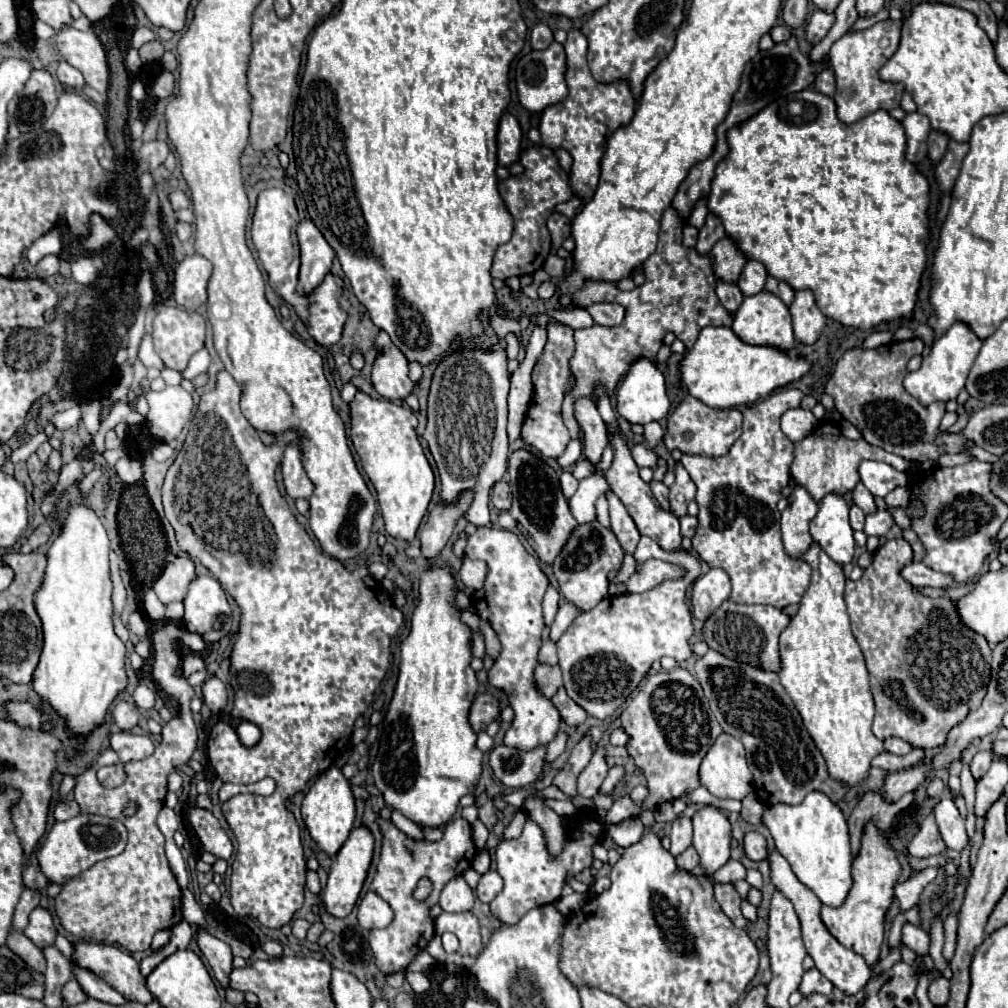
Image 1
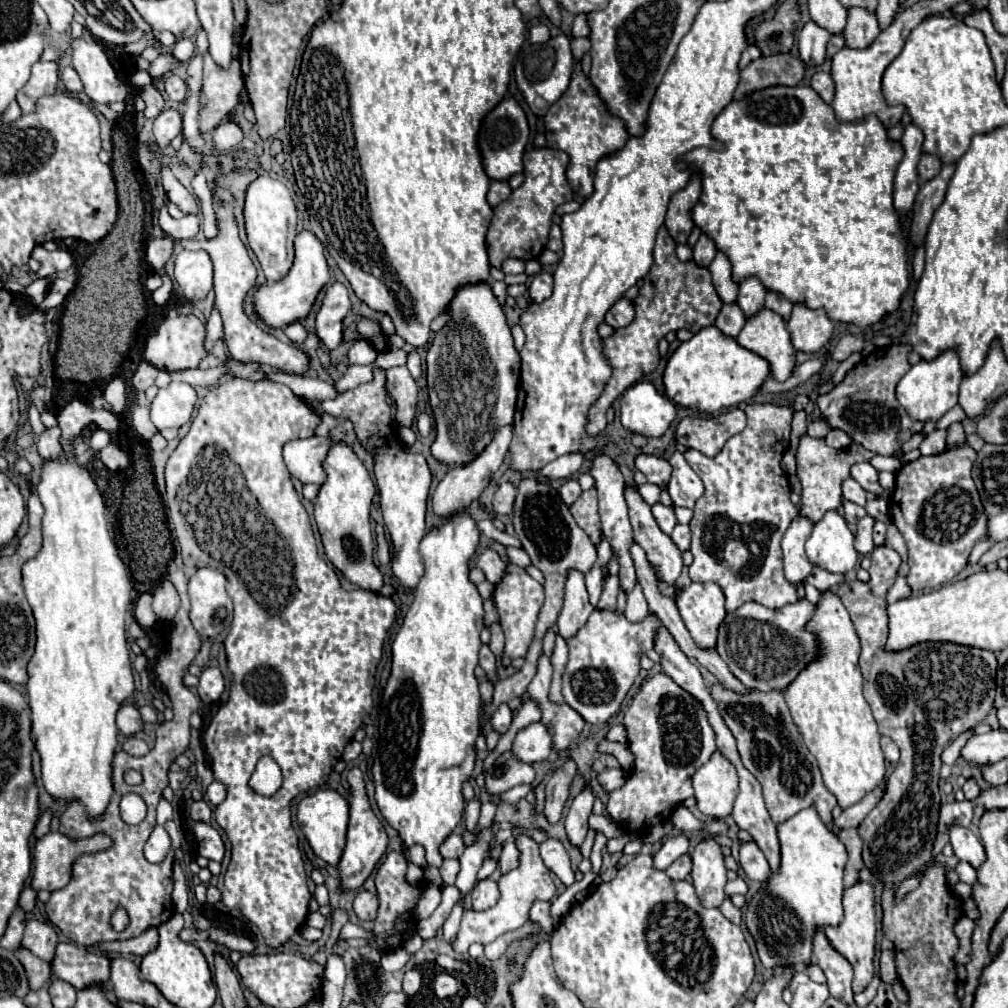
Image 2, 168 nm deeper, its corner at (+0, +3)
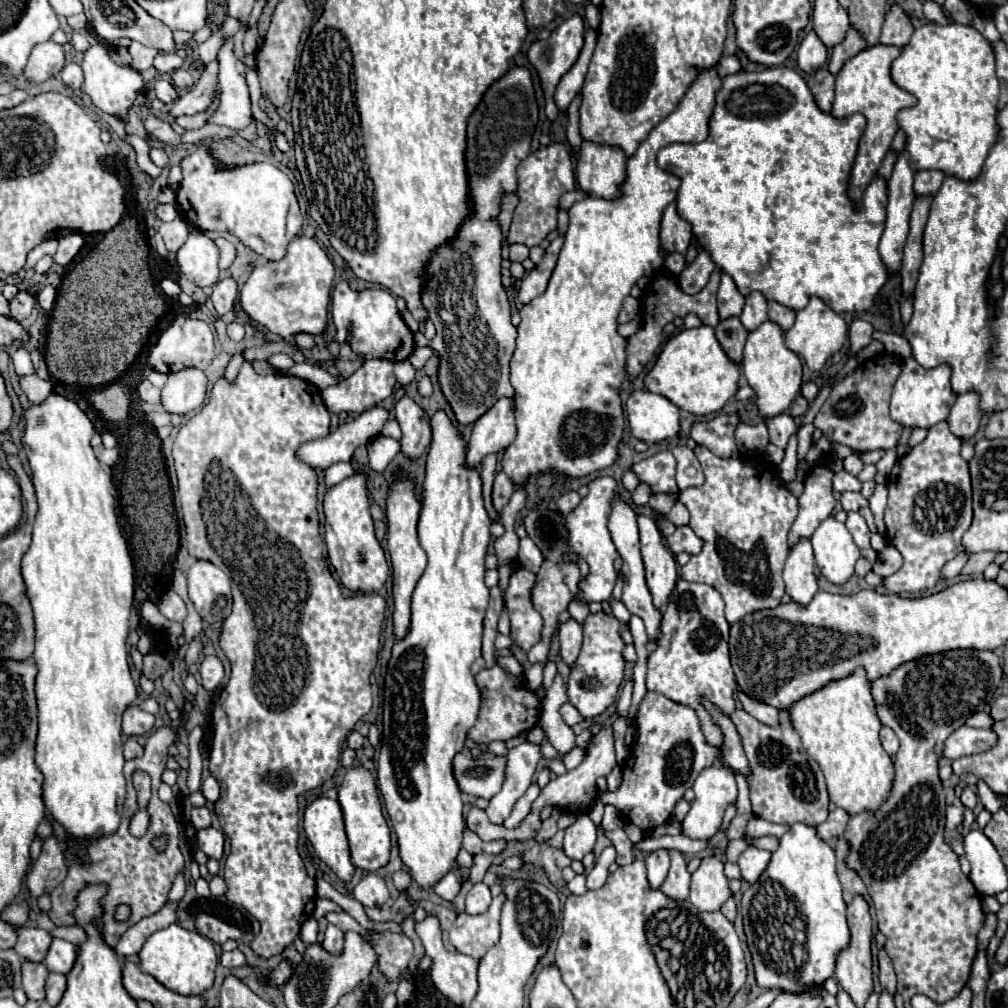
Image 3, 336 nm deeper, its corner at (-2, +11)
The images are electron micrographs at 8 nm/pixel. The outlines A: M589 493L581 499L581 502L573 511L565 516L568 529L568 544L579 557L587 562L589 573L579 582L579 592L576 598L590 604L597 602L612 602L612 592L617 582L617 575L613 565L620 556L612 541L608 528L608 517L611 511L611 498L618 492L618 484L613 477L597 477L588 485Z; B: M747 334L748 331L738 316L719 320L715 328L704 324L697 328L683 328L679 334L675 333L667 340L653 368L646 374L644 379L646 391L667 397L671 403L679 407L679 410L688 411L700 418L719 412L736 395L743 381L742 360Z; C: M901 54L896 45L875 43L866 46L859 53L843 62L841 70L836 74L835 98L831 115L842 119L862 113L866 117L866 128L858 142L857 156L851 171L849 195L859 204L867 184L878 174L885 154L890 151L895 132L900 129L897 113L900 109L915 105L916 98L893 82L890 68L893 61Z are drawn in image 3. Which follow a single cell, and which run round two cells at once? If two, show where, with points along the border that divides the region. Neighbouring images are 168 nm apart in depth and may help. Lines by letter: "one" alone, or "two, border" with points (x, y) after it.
A: one
B: two, border (714, 328), (713, 330), (720, 346), (733, 360), (741, 362)
C: one

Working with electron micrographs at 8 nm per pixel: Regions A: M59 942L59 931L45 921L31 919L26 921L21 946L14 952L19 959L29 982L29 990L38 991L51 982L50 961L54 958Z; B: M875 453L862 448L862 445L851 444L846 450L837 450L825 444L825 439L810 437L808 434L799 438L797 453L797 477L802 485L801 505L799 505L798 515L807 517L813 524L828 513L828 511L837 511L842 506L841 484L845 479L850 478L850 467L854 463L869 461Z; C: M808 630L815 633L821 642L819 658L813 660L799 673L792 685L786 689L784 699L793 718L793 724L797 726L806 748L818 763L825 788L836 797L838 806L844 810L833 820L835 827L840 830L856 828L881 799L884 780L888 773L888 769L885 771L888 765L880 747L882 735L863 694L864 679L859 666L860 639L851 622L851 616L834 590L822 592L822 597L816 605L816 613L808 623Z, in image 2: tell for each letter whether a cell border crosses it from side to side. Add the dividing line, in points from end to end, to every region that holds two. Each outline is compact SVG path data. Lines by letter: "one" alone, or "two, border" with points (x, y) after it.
A: two, border (22, 947), (36, 956), (49, 962)
B: one
C: two, border (883, 784), (881, 783), (844, 810)

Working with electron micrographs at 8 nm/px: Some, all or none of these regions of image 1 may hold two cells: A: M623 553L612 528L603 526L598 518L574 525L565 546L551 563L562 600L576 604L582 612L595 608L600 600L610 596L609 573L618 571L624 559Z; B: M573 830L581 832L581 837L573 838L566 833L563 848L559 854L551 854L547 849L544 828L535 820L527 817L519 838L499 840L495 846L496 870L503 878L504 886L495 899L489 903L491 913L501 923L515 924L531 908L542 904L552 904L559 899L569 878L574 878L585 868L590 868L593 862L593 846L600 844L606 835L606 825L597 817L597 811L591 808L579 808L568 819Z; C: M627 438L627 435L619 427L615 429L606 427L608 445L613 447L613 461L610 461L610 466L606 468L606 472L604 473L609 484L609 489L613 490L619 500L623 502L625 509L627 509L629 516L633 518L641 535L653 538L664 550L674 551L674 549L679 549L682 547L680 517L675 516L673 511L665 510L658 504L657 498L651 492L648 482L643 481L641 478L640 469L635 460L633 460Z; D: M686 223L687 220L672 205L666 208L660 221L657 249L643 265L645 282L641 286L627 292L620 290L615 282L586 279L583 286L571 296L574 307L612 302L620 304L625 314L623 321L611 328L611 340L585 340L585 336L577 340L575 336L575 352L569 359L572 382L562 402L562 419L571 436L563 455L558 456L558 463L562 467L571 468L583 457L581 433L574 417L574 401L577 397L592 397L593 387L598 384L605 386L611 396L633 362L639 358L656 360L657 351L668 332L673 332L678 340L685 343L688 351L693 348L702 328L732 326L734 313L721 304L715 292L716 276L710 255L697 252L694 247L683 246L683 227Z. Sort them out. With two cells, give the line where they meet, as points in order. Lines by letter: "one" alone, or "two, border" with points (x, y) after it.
A: one
B: one
C: one
D: one

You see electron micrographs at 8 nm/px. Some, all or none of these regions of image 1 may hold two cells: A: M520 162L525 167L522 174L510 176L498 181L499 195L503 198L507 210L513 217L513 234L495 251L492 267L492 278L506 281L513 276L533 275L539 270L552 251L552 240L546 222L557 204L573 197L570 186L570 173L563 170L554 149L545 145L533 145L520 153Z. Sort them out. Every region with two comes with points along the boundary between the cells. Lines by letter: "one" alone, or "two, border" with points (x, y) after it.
A: one

